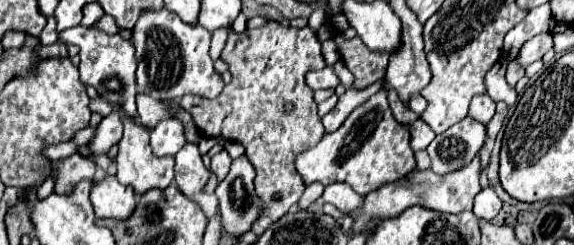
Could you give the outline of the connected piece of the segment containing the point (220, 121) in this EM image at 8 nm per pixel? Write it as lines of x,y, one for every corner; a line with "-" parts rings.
267,19
263,27
245,29
243,33
233,31
233,27
227,31
229,37
221,57
233,75
231,83
215,99
185,95
181,97
181,107
193,115
201,135
239,141
245,147
247,159
257,171
255,191
261,197
259,219
277,221
297,205
305,191
305,183
295,169
297,155
315,147
325,133
317,117
313,89
305,85
309,71
325,67
321,43
309,27
283,27
273,19

